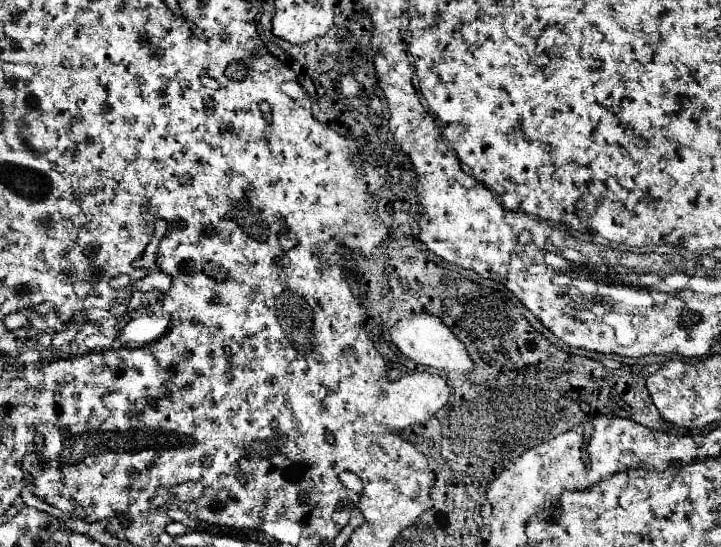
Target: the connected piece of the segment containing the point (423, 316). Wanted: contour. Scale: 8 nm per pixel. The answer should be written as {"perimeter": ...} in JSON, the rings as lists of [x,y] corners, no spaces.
{"perimeter":[[[416,313],[408,319],[400,319],[396,325],[390,327],[390,337],[392,337],[392,343],[406,357],[414,359],[420,365],[442,369],[442,371],[456,371],[456,373],[472,371],[472,359],[466,347],[452,335],[450,329],[446,329],[442,319],[432,313]]]}

